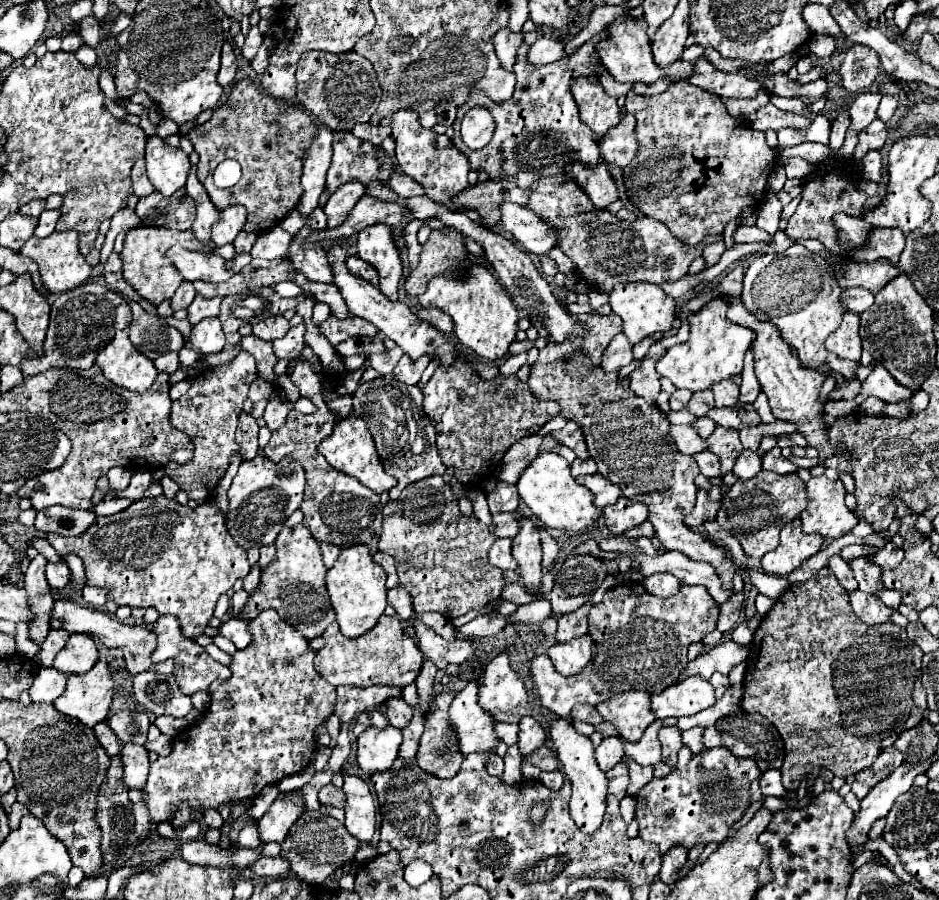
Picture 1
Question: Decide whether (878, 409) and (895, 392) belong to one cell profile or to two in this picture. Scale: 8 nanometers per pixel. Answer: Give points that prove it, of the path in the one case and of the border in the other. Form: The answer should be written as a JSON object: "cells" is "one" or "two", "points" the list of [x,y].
{"cells":"two","points":[[861,404],[868,397],[878,398],[879,400],[882,400],[884,403],[886,403]]}

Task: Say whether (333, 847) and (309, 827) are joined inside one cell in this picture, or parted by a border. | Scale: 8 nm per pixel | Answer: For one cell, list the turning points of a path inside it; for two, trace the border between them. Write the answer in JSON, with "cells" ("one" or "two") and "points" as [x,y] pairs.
{"cells":"one","points":[[316,843]]}

